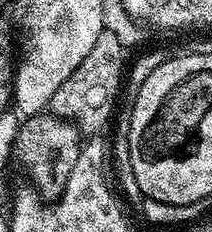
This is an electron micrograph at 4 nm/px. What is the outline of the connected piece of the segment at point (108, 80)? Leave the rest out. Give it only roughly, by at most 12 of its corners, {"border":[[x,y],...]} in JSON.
{"border":[[103,30],[52,94],[49,111],[83,137],[111,123],[128,68]]}

